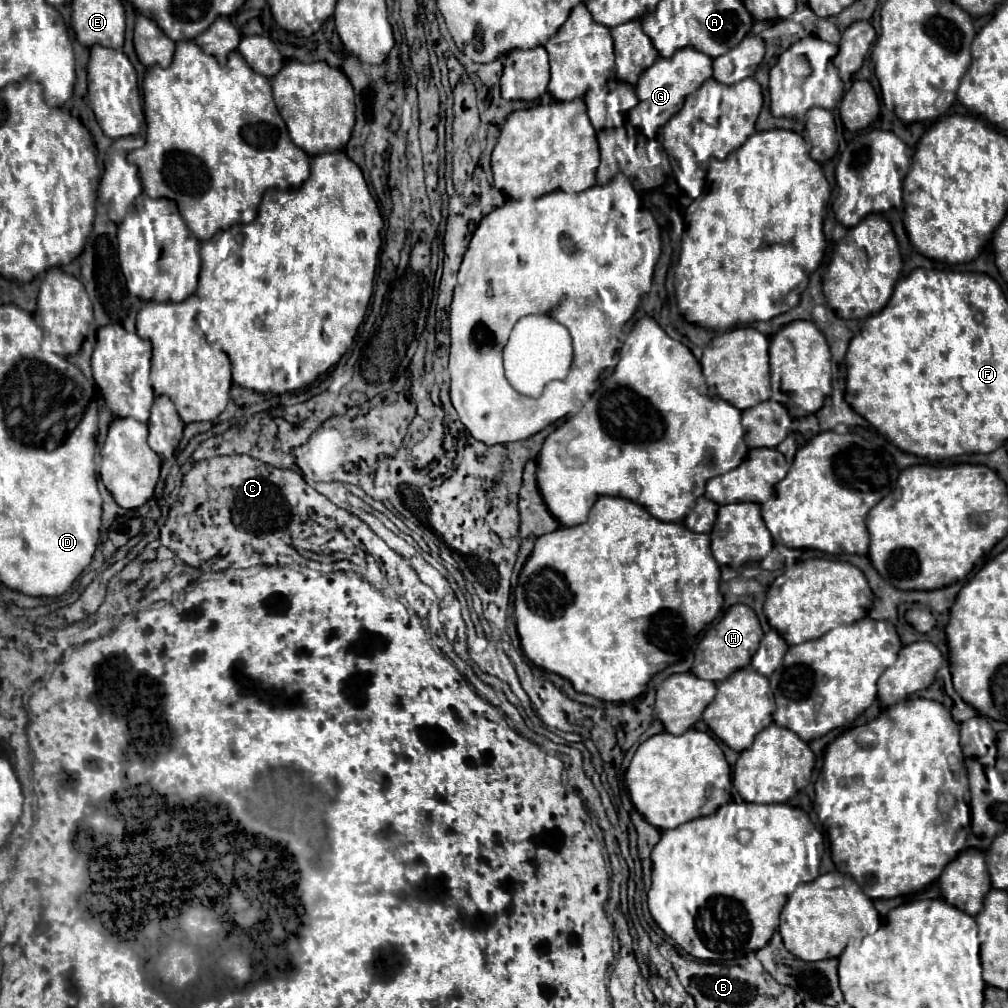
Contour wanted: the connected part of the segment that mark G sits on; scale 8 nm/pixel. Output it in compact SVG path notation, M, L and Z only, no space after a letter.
M684 47L674 53L670 59L658 59L650 71L644 71L636 84L636 95L640 99L638 107L628 112L629 122L648 139L654 137L656 131L666 125L666 121L676 115L686 95L694 93L706 79L712 77L712 59L708 55L702 55L700 51L694 51L692 47Z

